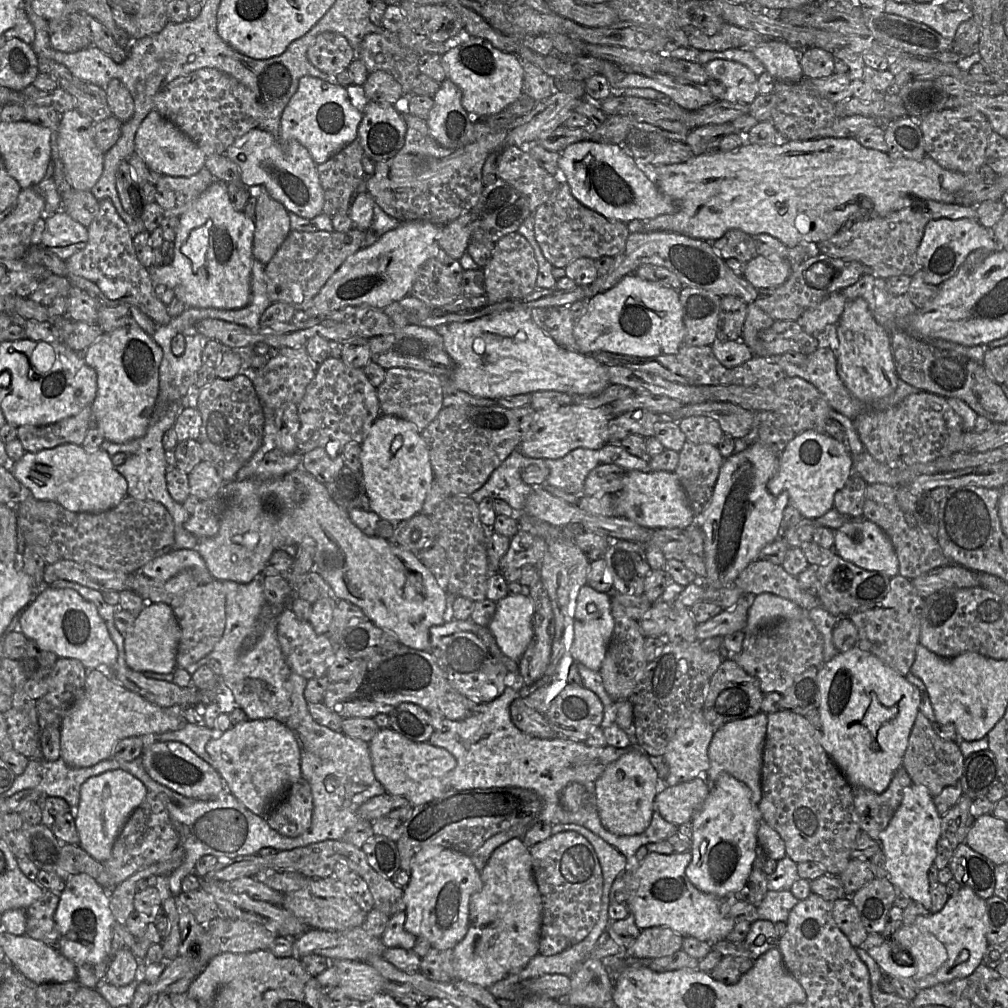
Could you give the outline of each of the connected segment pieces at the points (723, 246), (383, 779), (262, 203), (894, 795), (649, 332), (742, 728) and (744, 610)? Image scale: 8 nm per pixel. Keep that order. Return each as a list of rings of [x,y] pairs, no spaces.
[[[738,229],[727,231],[720,239],[713,241],[712,244],[716,253],[723,260],[734,258],[747,263],[754,257],[760,256],[757,254],[753,236]]]
[[[390,728],[375,734],[369,742],[369,752],[374,775],[386,793],[404,797],[414,807],[440,797],[448,789],[443,778],[456,766],[455,757],[446,749],[410,741]]]
[[[262,189],[257,198],[253,257],[268,263],[291,232],[287,209]]]
[[[901,766],[887,789],[880,794],[852,786],[860,829],[879,842],[880,833],[888,826],[903,799],[904,789],[912,783],[907,771]]]
[[[636,274],[623,277],[615,286],[589,299],[586,313],[575,323],[573,335],[582,354],[610,352],[638,357],[657,357],[676,354],[683,346],[685,327],[679,291]]]
[[[758,714],[730,721],[714,732],[708,747],[709,769],[704,779],[711,786],[722,772],[726,772],[744,783],[750,790],[751,800],[758,805],[762,797],[761,768],[767,731],[767,714]]]
[[[742,594],[735,606],[731,609],[722,610],[704,623],[697,624],[696,638],[698,641],[706,638],[743,631],[747,623],[748,610],[754,602],[754,594]]]

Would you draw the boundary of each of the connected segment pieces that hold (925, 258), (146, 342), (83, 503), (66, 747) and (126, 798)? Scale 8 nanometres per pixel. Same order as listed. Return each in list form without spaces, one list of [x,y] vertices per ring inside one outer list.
[[[941,218],[931,220],[926,225],[917,250],[917,258],[924,272],[925,282],[940,285],[954,276],[961,266],[973,270],[986,256],[998,249],[991,229],[981,225],[978,220]]]
[[[137,324],[105,332],[81,353],[97,373],[97,393],[91,404],[92,425],[113,443],[143,437],[159,394],[161,347]]]
[[[65,443],[52,449],[25,452],[17,461],[10,462],[12,475],[38,500],[53,501],[72,512],[100,513],[115,508],[127,496],[127,481],[112,464],[111,456],[101,448],[87,448]]]
[[[88,670],[83,689],[61,721],[60,758],[70,767],[91,767],[110,759],[115,744],[123,738],[155,737],[184,724],[182,710],[164,709],[148,702],[116,682],[105,670]]]
[[[122,769],[106,771],[87,779],[80,788],[80,801],[75,816],[79,846],[96,861],[107,861],[123,826],[147,793],[148,789],[138,778]]]

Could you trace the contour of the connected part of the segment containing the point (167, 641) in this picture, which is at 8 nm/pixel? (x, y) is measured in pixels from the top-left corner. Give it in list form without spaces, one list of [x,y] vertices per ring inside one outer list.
[[[147,603],[124,637],[125,661],[128,668],[136,672],[173,673],[177,668],[180,638],[181,631],[171,605]]]

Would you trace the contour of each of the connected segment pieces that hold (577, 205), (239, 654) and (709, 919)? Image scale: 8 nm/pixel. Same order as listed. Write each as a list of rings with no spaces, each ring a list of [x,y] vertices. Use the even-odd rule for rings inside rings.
[[[564,181],[561,182],[558,186],[558,188],[553,192],[551,197],[541,206],[539,206],[533,213],[534,216],[534,224],[535,224],[535,237],[536,240],[541,247],[543,254],[545,258],[552,264],[553,267],[559,267],[559,268],[565,268],[568,266],[572,261],[578,259],[578,258],[591,258],[593,260],[599,259],[603,256],[610,256],[610,257],[615,257],[619,255],[626,246],[627,239],[630,235],[631,232],[633,231],[638,231],[638,230],[633,230],[632,225],[637,224],[638,221],[632,221],[630,223],[623,223],[614,219],[609,219],[606,218],[605,216],[599,214],[598,212],[591,210],[587,208],[586,206],[582,205],[572,194],[571,188],[569,184]]]
[[[262,575],[255,578],[248,584],[223,581],[223,589],[226,595],[226,624],[223,636],[209,655],[191,664],[185,669],[185,671],[192,676],[199,668],[207,666],[210,661],[217,661],[221,667],[224,694],[227,703],[231,707],[241,708],[248,716],[249,720],[275,719],[284,724],[291,730],[297,743],[298,737],[300,738],[300,745],[298,746],[301,754],[304,749],[304,744],[307,744],[307,735],[309,735],[308,726],[310,726],[305,720],[303,720],[303,718],[307,718],[308,715],[309,718],[312,719],[308,710],[308,703],[304,697],[304,691],[308,680],[294,673],[288,666],[282,654],[277,637],[277,617],[269,620],[263,634],[260,636],[253,648],[245,651],[242,647],[244,639],[253,631],[253,627],[259,618],[262,608],[267,605],[267,601],[263,593],[263,581],[264,578]]]
[[[689,851],[671,854],[648,853],[643,860],[638,862],[636,887],[626,902],[629,913],[631,912],[634,915],[635,923],[641,931],[650,927],[668,927],[684,937],[695,937],[710,944],[726,940],[736,922],[724,916],[720,911],[721,902],[725,899],[703,892],[689,881],[685,869],[691,860],[692,855]]]

